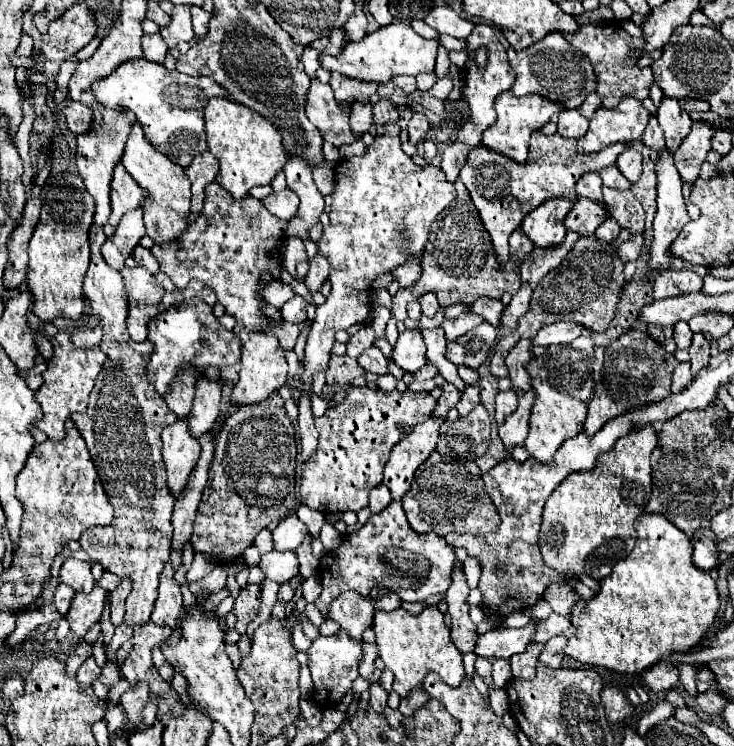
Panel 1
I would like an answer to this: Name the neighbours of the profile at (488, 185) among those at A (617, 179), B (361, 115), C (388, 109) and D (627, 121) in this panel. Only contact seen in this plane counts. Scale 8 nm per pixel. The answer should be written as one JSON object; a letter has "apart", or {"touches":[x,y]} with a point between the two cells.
{"A":{"touches":[606,166]},"B":"apart","C":"apart","D":{"touches":[597,150]}}

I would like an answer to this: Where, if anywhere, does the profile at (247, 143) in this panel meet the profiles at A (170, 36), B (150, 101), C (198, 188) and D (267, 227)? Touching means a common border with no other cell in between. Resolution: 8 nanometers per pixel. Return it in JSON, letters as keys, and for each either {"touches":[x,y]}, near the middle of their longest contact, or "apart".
{"A":"apart","B":{"touches":[211,98]},"C":{"touches":[218,163]},"D":{"touches":[229,192]}}

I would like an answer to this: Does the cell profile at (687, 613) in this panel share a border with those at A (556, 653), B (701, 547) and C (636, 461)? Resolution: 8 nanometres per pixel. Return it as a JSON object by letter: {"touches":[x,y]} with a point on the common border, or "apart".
{"A":{"touches":[564,648]},"B":{"touches":[694,563]},"C":{"touches":[634,543]}}

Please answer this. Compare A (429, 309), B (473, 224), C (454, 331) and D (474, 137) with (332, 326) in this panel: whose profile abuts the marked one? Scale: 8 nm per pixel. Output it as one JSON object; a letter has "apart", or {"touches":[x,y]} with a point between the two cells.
{"A":"apart","B":{"touches":[435,218]},"C":"apart","D":{"touches":[445,175]}}

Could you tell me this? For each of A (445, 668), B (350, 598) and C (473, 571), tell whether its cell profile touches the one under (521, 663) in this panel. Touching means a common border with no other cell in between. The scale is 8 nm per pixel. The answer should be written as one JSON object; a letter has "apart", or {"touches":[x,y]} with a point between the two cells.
{"A":"apart","B":"apart","C":"apart"}

